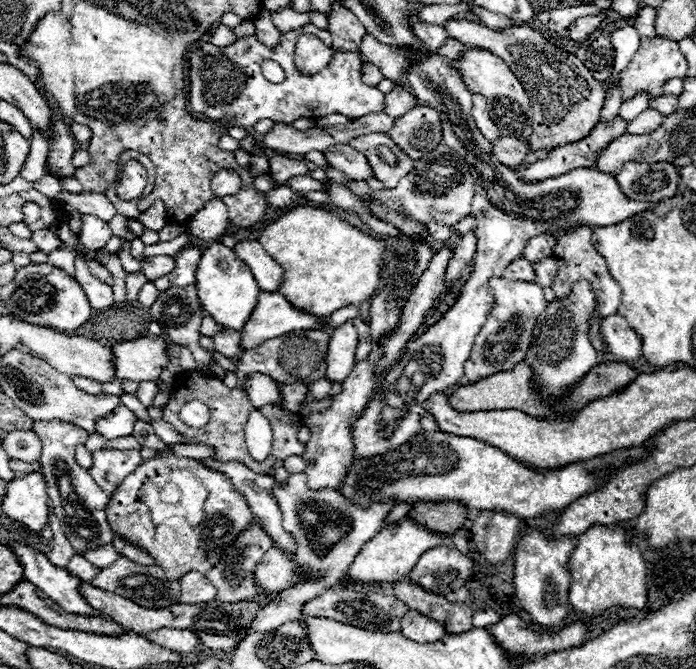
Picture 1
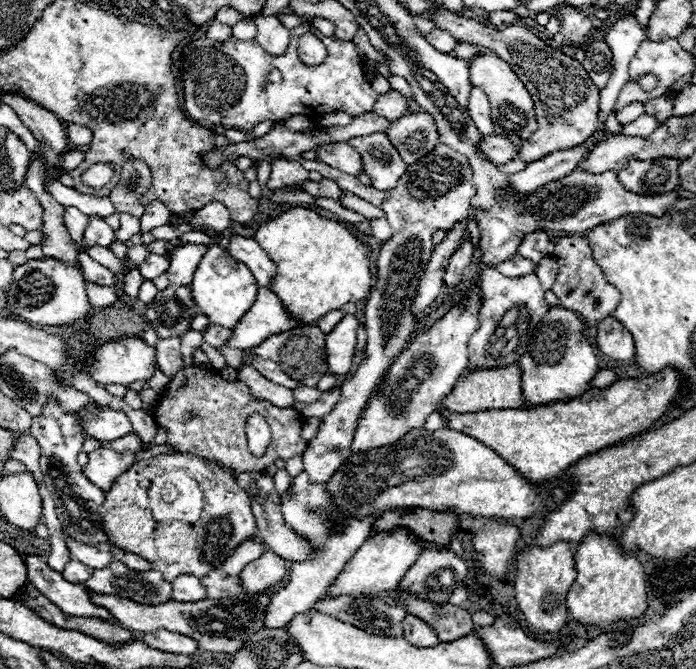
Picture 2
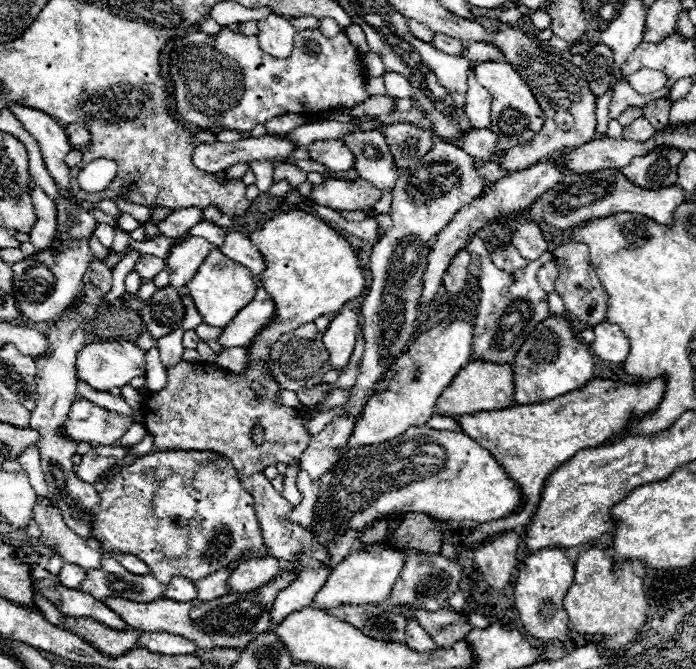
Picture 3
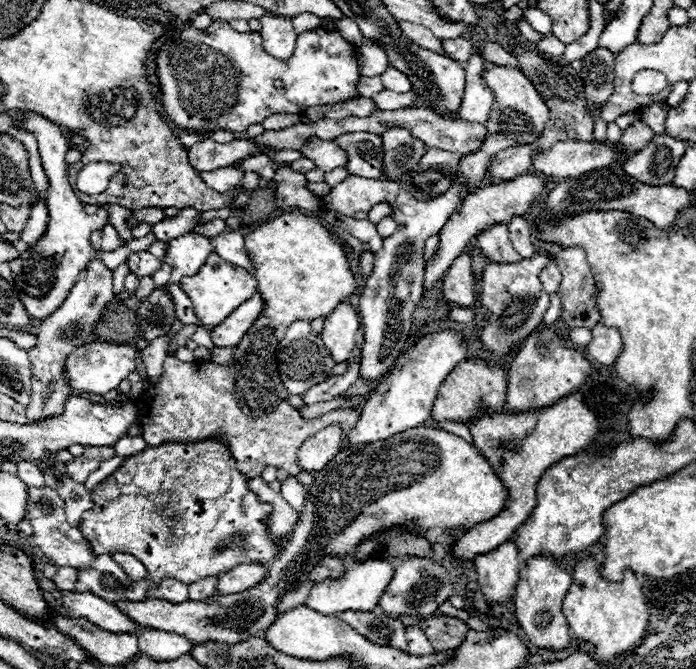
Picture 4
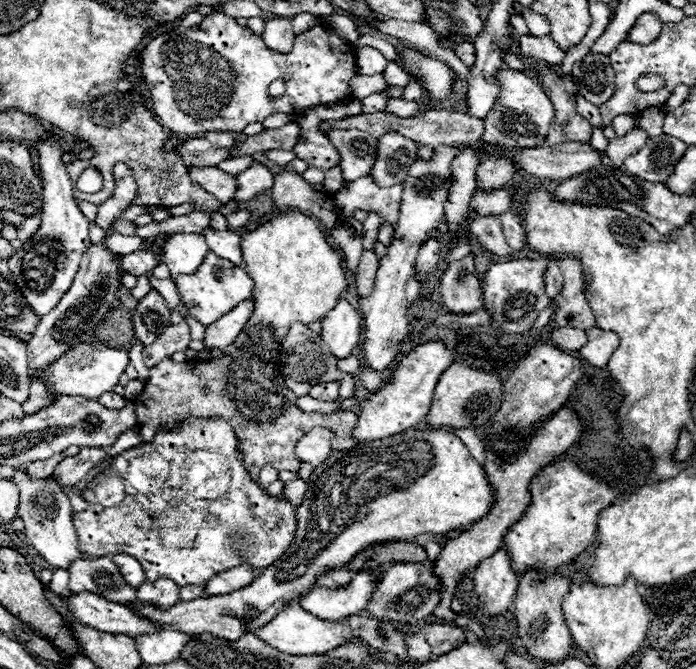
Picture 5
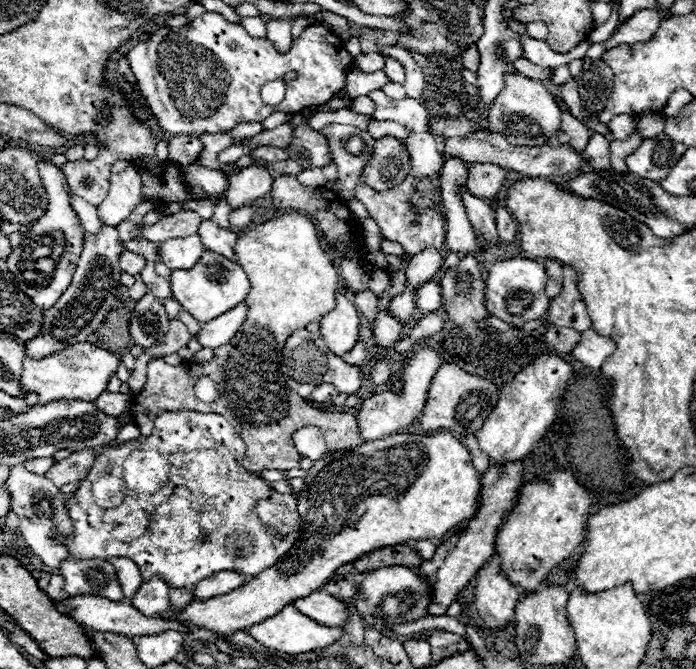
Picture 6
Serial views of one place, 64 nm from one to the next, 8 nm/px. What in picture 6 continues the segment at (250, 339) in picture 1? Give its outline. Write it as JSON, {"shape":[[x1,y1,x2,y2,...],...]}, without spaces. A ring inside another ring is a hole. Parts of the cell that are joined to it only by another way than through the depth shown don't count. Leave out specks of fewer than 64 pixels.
{"shape":[[240,304,236,306,234,310,202,324,200,332,196,334,196,340,204,346,204,348,216,348,216,346,222,346,226,344,242,326,242,322,246,320,246,314,248,314,248,308,246,304]]}

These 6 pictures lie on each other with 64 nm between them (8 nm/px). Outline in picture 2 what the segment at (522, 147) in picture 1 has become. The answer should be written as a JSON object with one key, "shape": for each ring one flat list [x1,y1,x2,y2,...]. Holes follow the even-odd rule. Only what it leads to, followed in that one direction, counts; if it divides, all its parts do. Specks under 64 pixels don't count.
{"shape":[[482,136,482,142,478,142,478,150,482,150,482,158,490,158,494,164,506,164,516,158,516,146,512,146,502,136]]}

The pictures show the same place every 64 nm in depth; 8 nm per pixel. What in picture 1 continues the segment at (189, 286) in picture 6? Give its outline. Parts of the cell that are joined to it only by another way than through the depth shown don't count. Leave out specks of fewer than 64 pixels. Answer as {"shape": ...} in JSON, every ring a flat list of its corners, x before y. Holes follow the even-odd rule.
{"shape":[[212,244,202,252,202,262,198,266,198,282,194,284,198,290,198,300,202,302,202,308,214,322,218,322,224,328,240,330,248,316,252,314,260,288,250,272,250,268,238,260,238,256,232,252,232,248,226,248,222,244]]}

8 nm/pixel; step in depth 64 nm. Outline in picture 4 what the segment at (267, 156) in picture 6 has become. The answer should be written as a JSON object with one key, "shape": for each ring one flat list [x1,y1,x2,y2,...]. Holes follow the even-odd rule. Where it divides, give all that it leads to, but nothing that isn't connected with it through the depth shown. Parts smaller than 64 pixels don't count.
{"shape":[[278,150,278,152,274,152,272,160,278,162,278,164,290,164,290,162,294,162,298,158,302,158,302,154,298,150]]}

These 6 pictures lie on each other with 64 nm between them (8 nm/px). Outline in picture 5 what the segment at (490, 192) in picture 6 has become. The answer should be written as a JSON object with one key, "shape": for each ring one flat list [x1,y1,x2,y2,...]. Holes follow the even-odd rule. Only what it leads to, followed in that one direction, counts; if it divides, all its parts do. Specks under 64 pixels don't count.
{"shape":[[486,158,482,162,482,166,478,166,476,170,476,182,478,182,478,190,482,192,490,192,490,190,498,190,502,186,506,186,518,172,518,166,514,166,512,162,504,160,504,158]]}

